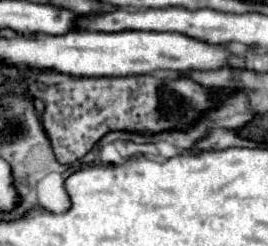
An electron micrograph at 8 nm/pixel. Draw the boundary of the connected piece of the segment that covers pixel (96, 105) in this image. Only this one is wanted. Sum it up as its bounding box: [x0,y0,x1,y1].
[23,71,217,163]

